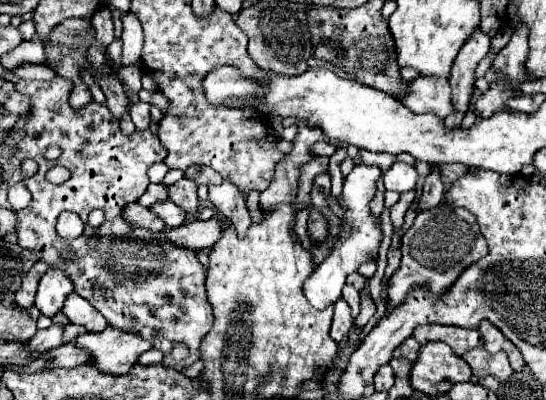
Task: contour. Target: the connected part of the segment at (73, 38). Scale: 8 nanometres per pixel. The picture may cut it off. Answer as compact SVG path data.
M66 19L62 25L54 27L54 29L50 31L48 39L44 41L44 51L46 52L44 65L50 65L50 69L54 69L57 75L69 79L74 83L75 90L72 91L72 107L74 107L74 109L86 107L86 105L92 101L92 93L90 93L88 85L84 83L84 79L82 79L82 75L80 75L80 69L87 69L92 73L92 65L90 65L90 61L87 60L87 47L94 42L95 31L90 19Z

